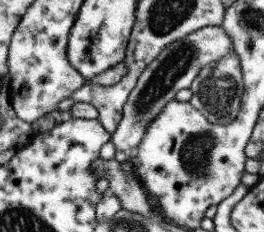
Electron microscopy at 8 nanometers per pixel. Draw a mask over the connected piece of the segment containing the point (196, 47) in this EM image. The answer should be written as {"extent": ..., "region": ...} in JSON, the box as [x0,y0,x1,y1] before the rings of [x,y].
{"extent":[111,26,234,153],"region":[[[221,26],[201,28],[165,46],[159,56],[145,67],[125,103],[122,119],[119,121],[115,133],[111,134],[111,140],[116,150],[129,153],[136,148],[142,141],[144,130],[148,127],[149,122],[161,112],[165,104],[175,99],[181,90],[190,88],[198,76],[198,72],[204,66],[223,58],[230,52],[234,52],[232,38]]]}

